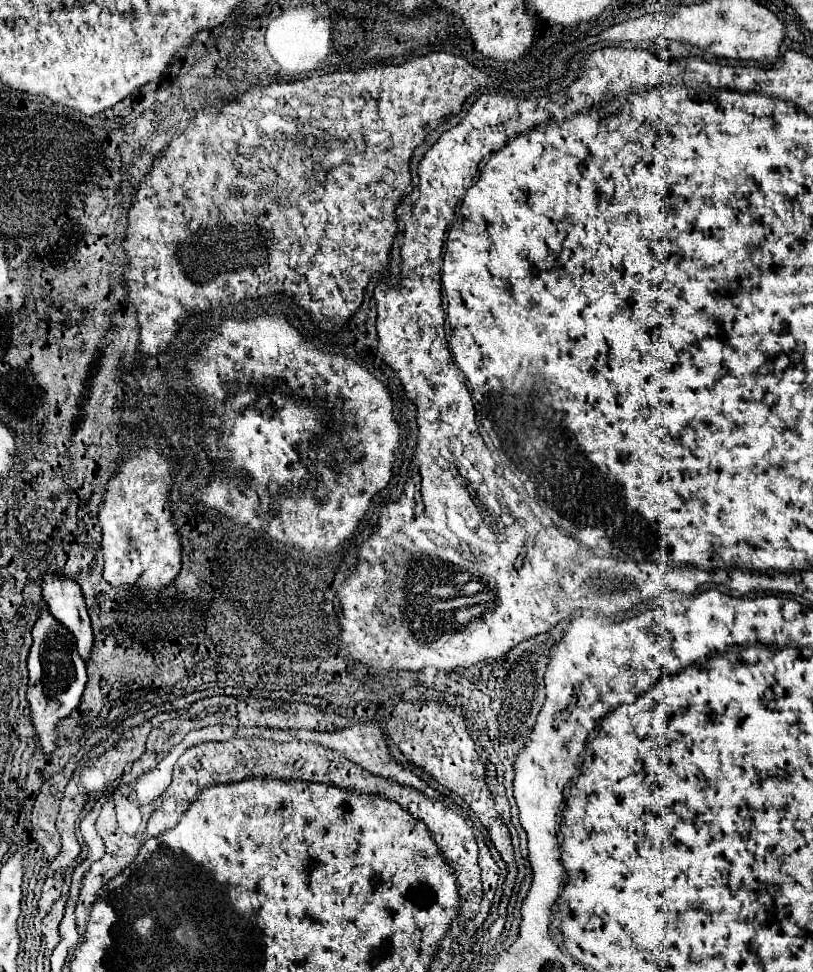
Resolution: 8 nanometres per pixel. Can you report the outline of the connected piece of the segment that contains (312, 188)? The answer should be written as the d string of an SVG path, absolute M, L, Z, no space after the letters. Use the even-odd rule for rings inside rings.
M437 51L425 57L415 57L411 63L391 65L391 67L375 67L375 69L361 69L361 71L339 71L321 77L305 77L293 83L273 83L267 87L249 87L237 101L221 101L215 99L197 113L189 127L181 135L177 135L169 147L157 157L153 169L141 181L133 205L129 209L129 229L123 249L127 251L129 267L125 271L125 283L129 289L129 303L137 309L137 319L141 325L141 357L157 355L159 351L171 351L171 337L181 327L183 317L193 311L207 311L217 305L231 305L241 299L261 297L267 293L287 293L291 295L305 311L313 315L313 319L325 327L339 331L341 325L359 309L363 299L363 289L371 281L375 273L387 271L389 265L389 249L395 237L395 207L405 193L412 191L411 177L409 177L409 157L423 139L425 139L425 125L437 127L443 123L445 117L457 115L467 98L483 83L487 83L487 75L473 67L459 55ZM287 175L287 183L275 183L277 177Z

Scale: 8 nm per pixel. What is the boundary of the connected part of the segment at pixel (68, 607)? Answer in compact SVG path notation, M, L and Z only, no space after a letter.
M57 575L43 577L43 599L47 601L49 613L75 635L77 653L81 659L89 661L93 651L93 631L85 609L81 589L75 581Z

